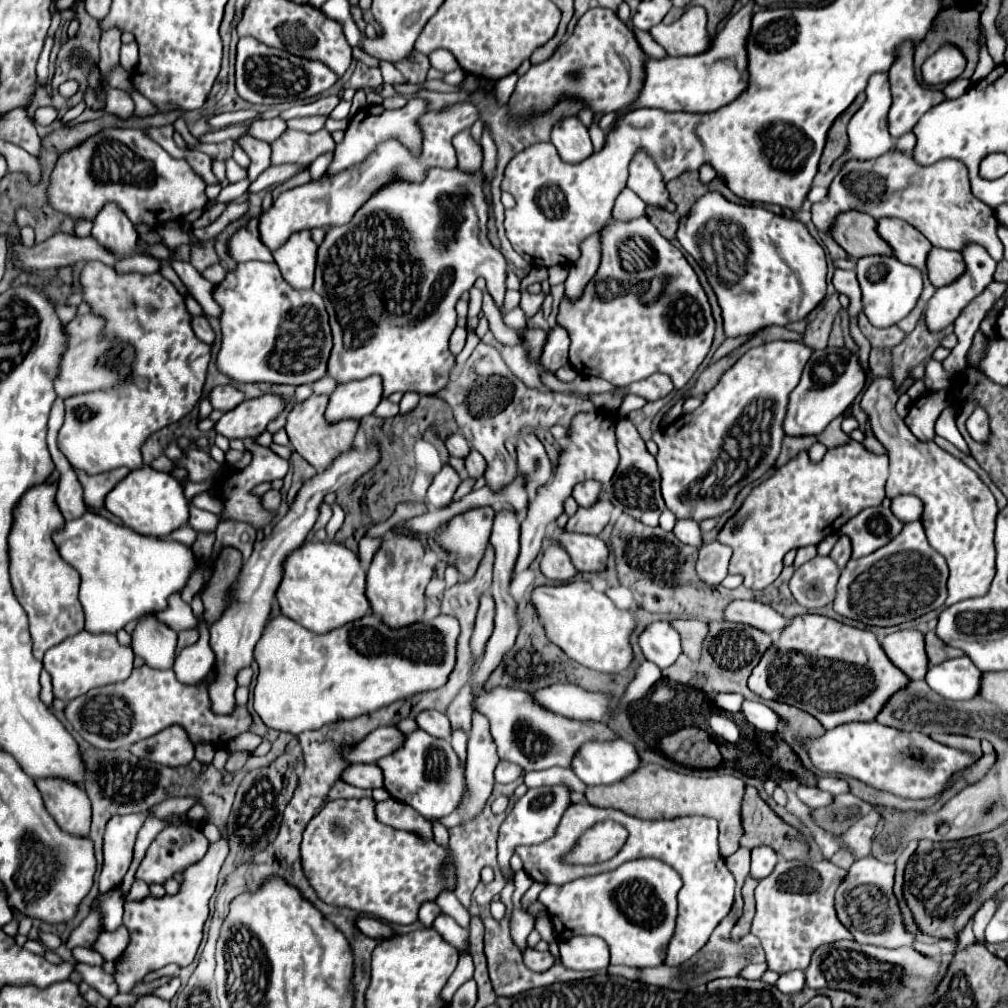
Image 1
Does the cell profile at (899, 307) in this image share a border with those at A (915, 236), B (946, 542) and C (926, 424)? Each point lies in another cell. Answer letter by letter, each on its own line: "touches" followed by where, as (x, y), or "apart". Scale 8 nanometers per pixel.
A: touches (907, 264)
B: touches (860, 289)
C: apart

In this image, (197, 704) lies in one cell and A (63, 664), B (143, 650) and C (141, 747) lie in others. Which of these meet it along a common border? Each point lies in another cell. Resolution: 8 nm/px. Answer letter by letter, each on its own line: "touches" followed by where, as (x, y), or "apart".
A: touches (101, 687)
B: touches (157, 668)
C: touches (163, 729)

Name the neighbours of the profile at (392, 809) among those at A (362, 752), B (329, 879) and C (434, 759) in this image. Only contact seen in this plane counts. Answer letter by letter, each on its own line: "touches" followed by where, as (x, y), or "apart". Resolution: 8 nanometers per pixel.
A: apart
B: touches (396, 828)
C: touches (410, 807)

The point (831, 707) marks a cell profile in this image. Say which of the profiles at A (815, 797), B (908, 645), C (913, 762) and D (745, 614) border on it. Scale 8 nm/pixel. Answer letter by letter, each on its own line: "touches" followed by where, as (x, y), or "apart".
A: apart
B: touches (894, 663)
C: touches (850, 722)
D: touches (782, 632)

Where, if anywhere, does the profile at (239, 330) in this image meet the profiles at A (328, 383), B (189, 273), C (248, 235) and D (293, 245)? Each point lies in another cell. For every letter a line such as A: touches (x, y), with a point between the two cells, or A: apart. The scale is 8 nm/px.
A: touches (318, 380)
B: touches (215, 301)
C: touches (256, 260)
D: touches (286, 281)

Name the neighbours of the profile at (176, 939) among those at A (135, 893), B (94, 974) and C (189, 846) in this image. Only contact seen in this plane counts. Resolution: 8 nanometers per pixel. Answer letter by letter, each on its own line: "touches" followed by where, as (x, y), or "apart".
A: touches (139, 899)
B: touches (116, 984)
C: touches (196, 861)

